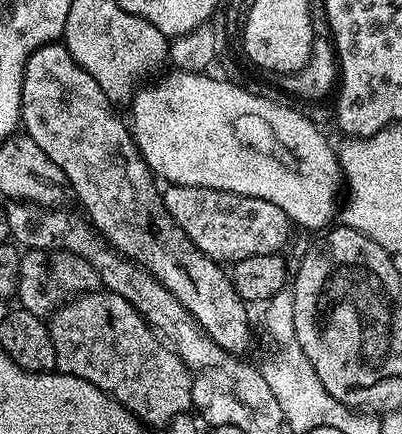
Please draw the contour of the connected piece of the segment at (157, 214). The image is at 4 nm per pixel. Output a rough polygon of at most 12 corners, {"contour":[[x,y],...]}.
{"contour":[[65,43],[30,53],[21,127],[89,223],[226,352],[227,269],[166,209],[131,129]]}

